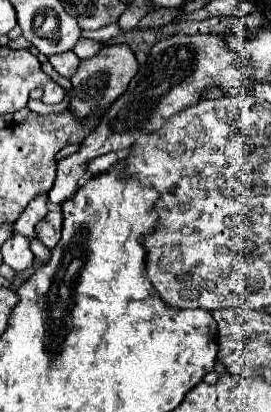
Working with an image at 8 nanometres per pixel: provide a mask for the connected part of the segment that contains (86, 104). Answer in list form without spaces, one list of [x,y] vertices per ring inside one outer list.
[[[117,43],[117,45],[103,47],[95,57],[79,63],[77,73],[71,79],[73,101],[69,111],[73,111],[75,115],[81,115],[83,119],[89,115],[97,115],[97,111],[105,111],[115,99],[119,99],[125,93],[129,81],[137,75],[137,71],[139,71],[139,65],[129,45]]]

